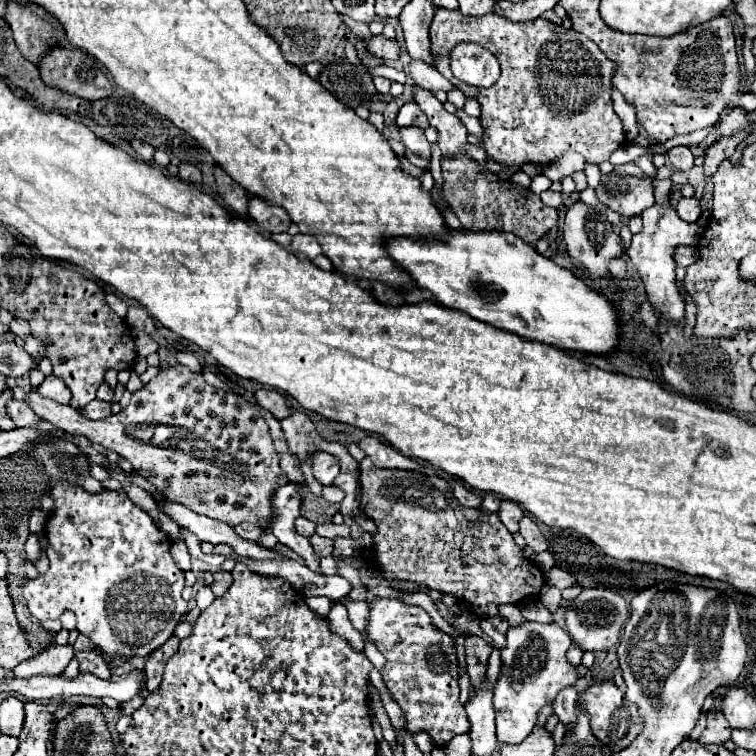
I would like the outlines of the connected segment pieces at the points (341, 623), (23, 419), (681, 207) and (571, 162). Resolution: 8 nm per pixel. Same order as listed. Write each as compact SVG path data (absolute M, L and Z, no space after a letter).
M335 601L335 605L331 607L331 611L329 611L329 615L327 615L327 621L331 623L329 629L331 629L335 635L343 637L343 627L345 627L345 623L347 623L347 609L345 609L345 605L339 603L339 601Z
M9 399L7 405L5 405L5 409L7 409L7 415L15 421L15 427L27 427L31 423L41 423L41 419L23 401Z
M691 197L691 199L679 199L679 203L677 203L677 213L679 213L679 217L683 219L683 221L687 221L687 223L695 223L699 217L701 217L701 207L699 207L699 201L695 199L695 197Z
M565 153L559 159L555 159L553 163L549 163L543 173L551 181L563 181L565 177L573 175L575 171L583 171L583 167L585 167L585 159L579 153Z

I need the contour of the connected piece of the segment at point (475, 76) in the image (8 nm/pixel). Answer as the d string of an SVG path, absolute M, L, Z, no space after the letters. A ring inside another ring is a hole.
M459 43L449 53L453 75L469 85L491 87L499 79L497 57L475 43Z

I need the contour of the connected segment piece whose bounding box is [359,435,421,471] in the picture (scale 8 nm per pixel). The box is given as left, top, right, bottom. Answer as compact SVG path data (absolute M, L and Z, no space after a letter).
M367 435L361 439L359 447L365 451L367 457L371 457L373 465L375 467L389 467L389 469L409 469L409 471L419 471L421 465L407 457L407 455L401 455L399 451L395 451L391 445L383 443L381 439L373 437L373 435Z

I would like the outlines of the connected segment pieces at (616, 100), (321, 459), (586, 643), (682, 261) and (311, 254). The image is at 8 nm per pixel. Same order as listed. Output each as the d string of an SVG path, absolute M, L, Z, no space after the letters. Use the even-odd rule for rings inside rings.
M617 89L611 91L611 99L613 99L613 109L615 109L615 113L617 113L619 119L623 121L623 129L625 129L625 133L627 133L627 141L633 141L633 139L639 135L635 107L633 107L631 103L627 103Z
M315 453L311 463L313 475L321 485L331 485L333 479L339 475L339 459L331 453Z
M595 587L595 589L583 589L579 597L575 599L575 607L567 611L565 621L567 621L567 631L573 637L573 641L585 649L585 651L607 651L615 643L619 643L621 629L625 627L627 619L631 615L629 603L615 591L605 589L605 587Z
M682 245L675 250L674 259L678 266L687 268L689 265L696 262L699 258L699 253L696 246Z
M301 233L293 237L289 251L295 255L301 255L301 257L307 257L307 259L315 259L317 255L321 255L321 247L319 247L317 239L311 235L301 235Z

